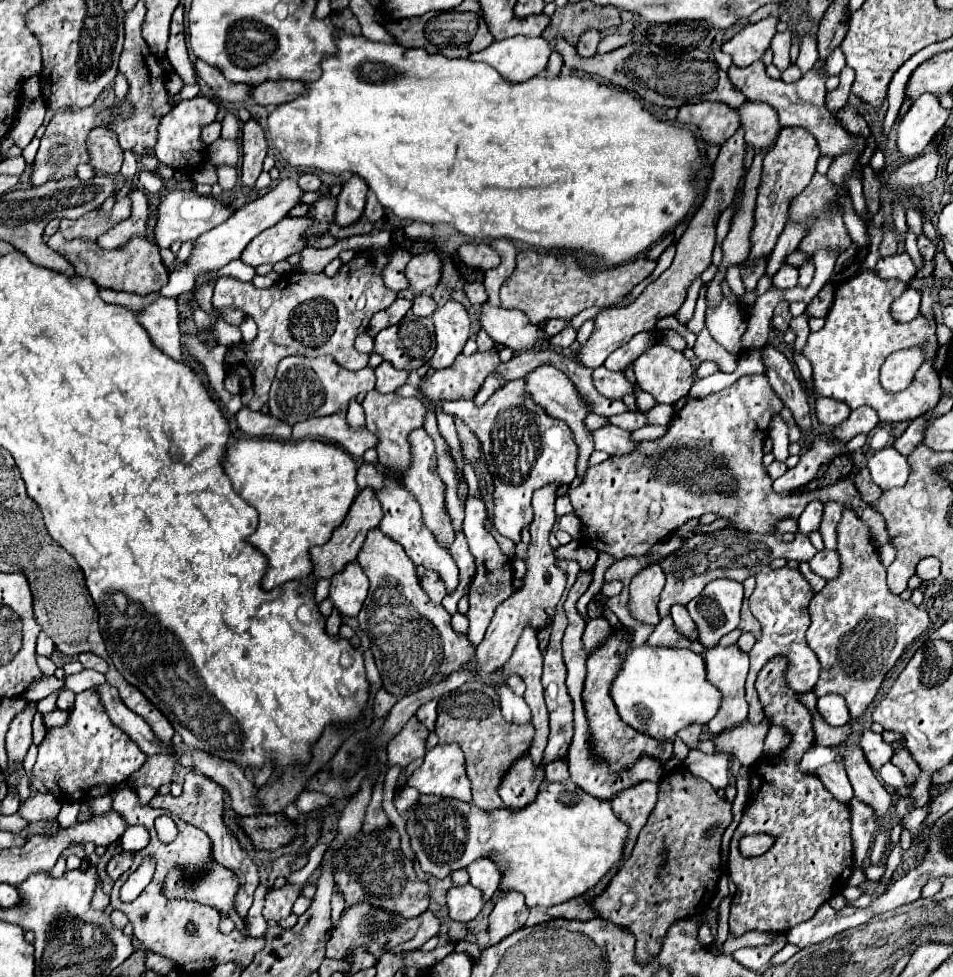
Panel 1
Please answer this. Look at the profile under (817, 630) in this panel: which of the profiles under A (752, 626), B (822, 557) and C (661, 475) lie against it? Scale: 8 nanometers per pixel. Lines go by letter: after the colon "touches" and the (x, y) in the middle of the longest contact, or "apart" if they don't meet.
A: apart
B: touches (839, 566)
C: touches (863, 521)

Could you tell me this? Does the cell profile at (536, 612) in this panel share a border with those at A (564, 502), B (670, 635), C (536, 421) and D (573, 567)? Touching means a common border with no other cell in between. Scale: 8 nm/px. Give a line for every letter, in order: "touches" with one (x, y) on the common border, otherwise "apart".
A: touches (554, 508)
B: apart
C: touches (532, 497)
D: touches (564, 571)

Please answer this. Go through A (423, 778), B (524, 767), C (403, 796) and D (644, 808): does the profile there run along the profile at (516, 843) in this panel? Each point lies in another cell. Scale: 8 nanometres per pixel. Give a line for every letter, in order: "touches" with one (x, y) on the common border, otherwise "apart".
A: touches (447, 797)
B: touches (526, 805)
C: touches (412, 806)
D: touches (625, 823)

